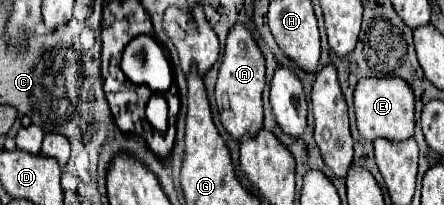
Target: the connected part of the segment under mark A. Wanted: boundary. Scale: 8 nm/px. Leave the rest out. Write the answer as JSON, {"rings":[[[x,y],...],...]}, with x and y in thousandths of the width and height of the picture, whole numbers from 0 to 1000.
{"rings":[[[534,117],[511,176],[511,234],[507,234],[498,332],[493,332],[493,380],[489,380],[489,429],[484,429],[484,488],[489,488],[498,615],[529,693],[543,693],[547,663],[556,654],[579,663],[579,644],[588,644],[592,624],[592,498],[588,498],[592,429],[597,429],[592,263],[579,234],[561,146]]]}

